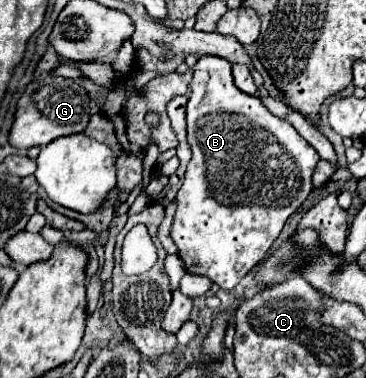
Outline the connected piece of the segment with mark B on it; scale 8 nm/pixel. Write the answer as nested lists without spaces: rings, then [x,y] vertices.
[[[202,55],[194,67],[192,95],[188,99],[188,145],[192,159],[176,195],[178,209],[170,233],[188,273],[204,275],[220,289],[232,289],[264,259],[286,219],[312,191],[312,173],[320,155],[288,121],[272,115],[260,97],[244,95],[234,85],[230,61],[216,55]]]

